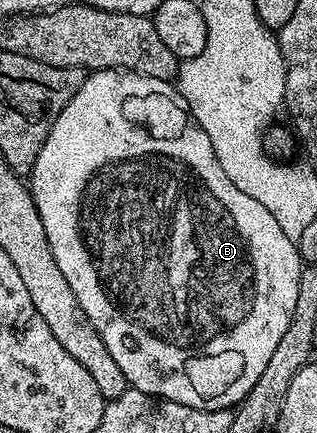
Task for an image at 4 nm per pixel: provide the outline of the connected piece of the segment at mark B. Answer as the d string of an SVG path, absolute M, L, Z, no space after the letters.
M100 68L91 71L50 127L34 169L30 171L28 187L34 195L40 222L44 222L44 234L48 234L48 246L52 246L56 266L60 266L68 286L72 286L80 310L88 314L92 326L96 326L96 334L100 334L104 346L108 346L108 354L112 354L116 366L124 370L127 385L160 400L181 402L196 410L233 409L241 404L248 390L256 386L260 374L264 374L272 350L288 330L290 312L296 310L300 253L297 243L280 230L265 208L260 208L255 200L248 198L248 194L227 183L208 138L191 116L177 87L171 81L141 76L139 72L129 70Z

